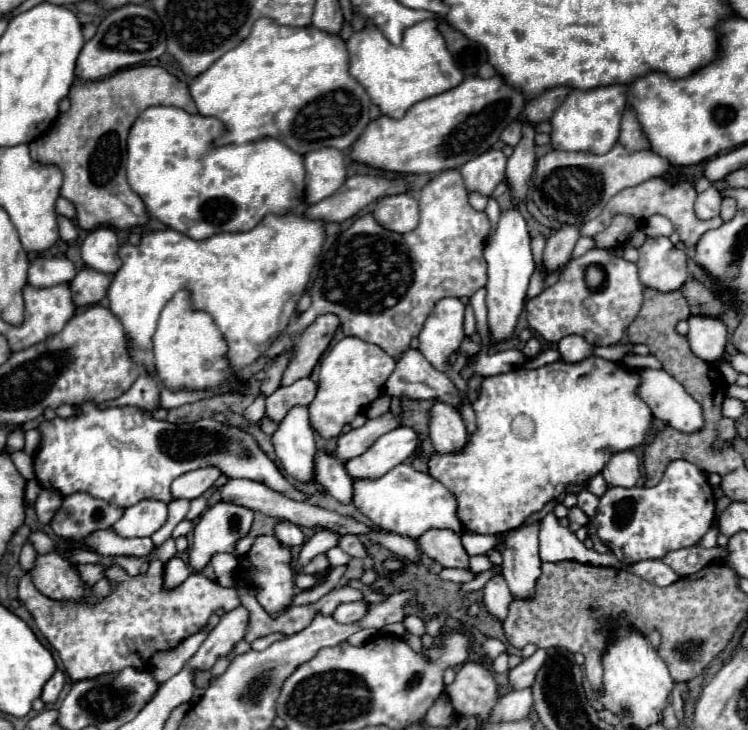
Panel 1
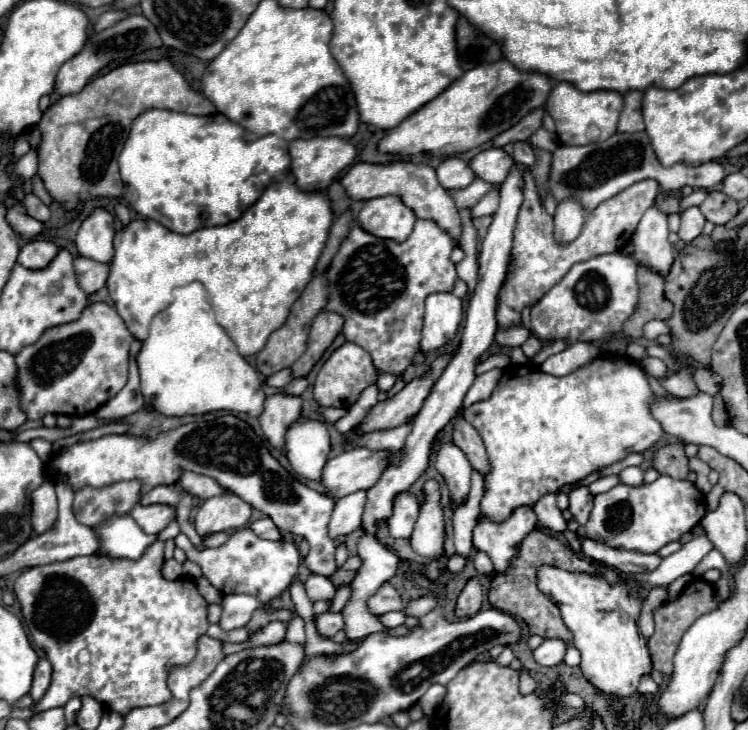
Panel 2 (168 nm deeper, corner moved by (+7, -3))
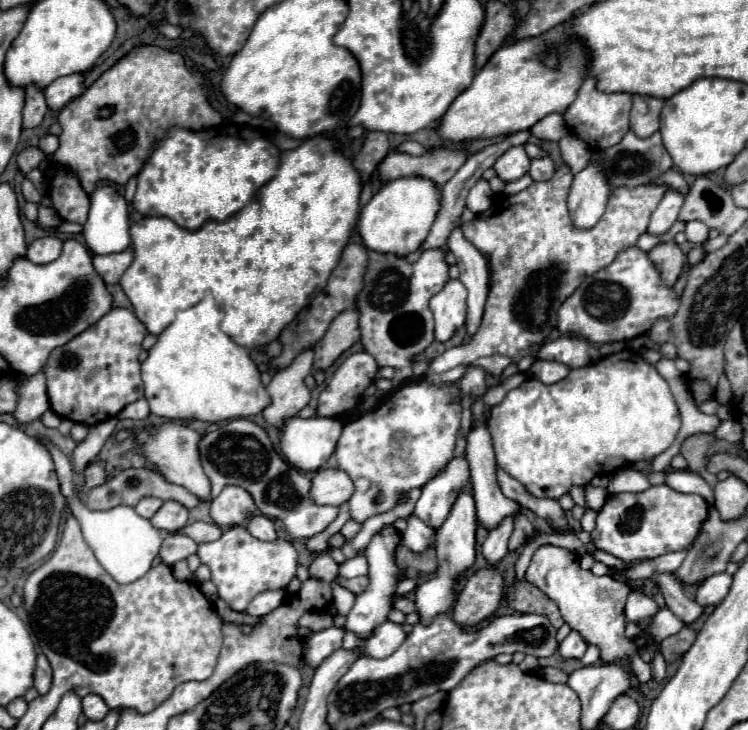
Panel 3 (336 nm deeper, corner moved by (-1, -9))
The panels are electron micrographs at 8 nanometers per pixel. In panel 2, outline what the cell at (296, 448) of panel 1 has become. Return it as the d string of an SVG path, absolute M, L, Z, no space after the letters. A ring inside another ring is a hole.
M284 391L266 397L264 401L264 411L258 417L260 427L268 441L282 449L284 447L284 433L286 429L300 419L302 413L302 397L288 395Z

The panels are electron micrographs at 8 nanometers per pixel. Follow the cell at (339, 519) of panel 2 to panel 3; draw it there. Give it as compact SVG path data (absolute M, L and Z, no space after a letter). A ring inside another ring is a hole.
M410 381L384 397L372 413L346 423L336 445L336 459L356 485L348 501L350 517L364 523L396 507L400 493L426 485L452 459L460 411L458 385L434 387L426 381Z

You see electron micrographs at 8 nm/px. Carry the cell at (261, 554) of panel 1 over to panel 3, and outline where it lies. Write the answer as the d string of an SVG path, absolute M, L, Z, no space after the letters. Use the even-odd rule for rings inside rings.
M242 525L226 529L218 541L200 543L196 555L200 557L200 563L210 567L212 583L216 585L220 599L224 599L236 611L244 611L258 593L286 589L296 577L298 569L298 553L290 541L260 541Z

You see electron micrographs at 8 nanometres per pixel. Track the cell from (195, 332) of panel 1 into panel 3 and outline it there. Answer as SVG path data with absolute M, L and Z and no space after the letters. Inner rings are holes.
M208 293L200 303L178 311L176 319L158 335L156 345L148 351L146 361L142 363L142 381L146 389L146 399L150 403L150 411L158 417L174 419L174 421L208 421L218 423L226 419L238 419L238 417L252 417L264 411L268 407L270 399L266 393L266 387L260 381L260 371L256 363L250 359L248 349L234 343L222 329L222 311Z

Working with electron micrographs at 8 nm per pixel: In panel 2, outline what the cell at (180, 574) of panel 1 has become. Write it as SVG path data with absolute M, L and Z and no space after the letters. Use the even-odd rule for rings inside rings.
M168 559L162 567L162 575L166 579L180 579L182 577L182 565L176 559Z

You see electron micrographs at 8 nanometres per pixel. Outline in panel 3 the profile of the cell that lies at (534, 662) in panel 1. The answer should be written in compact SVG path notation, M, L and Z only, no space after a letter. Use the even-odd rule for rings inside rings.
M570 631L570 635L558 645L558 653L564 659L582 659L586 647L588 645L582 641L582 637L576 631Z

